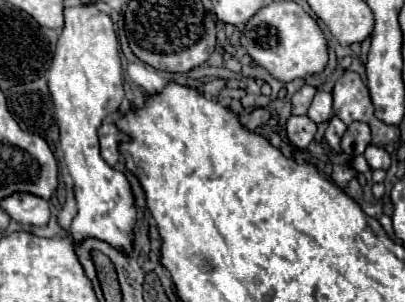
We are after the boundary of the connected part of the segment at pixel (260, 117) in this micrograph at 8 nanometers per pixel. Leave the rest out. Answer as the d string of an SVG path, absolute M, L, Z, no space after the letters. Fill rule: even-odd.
M265 108L256 109L249 117L249 119L245 123L245 127L254 131L254 129L258 126L264 125L268 122L271 117L271 112Z

